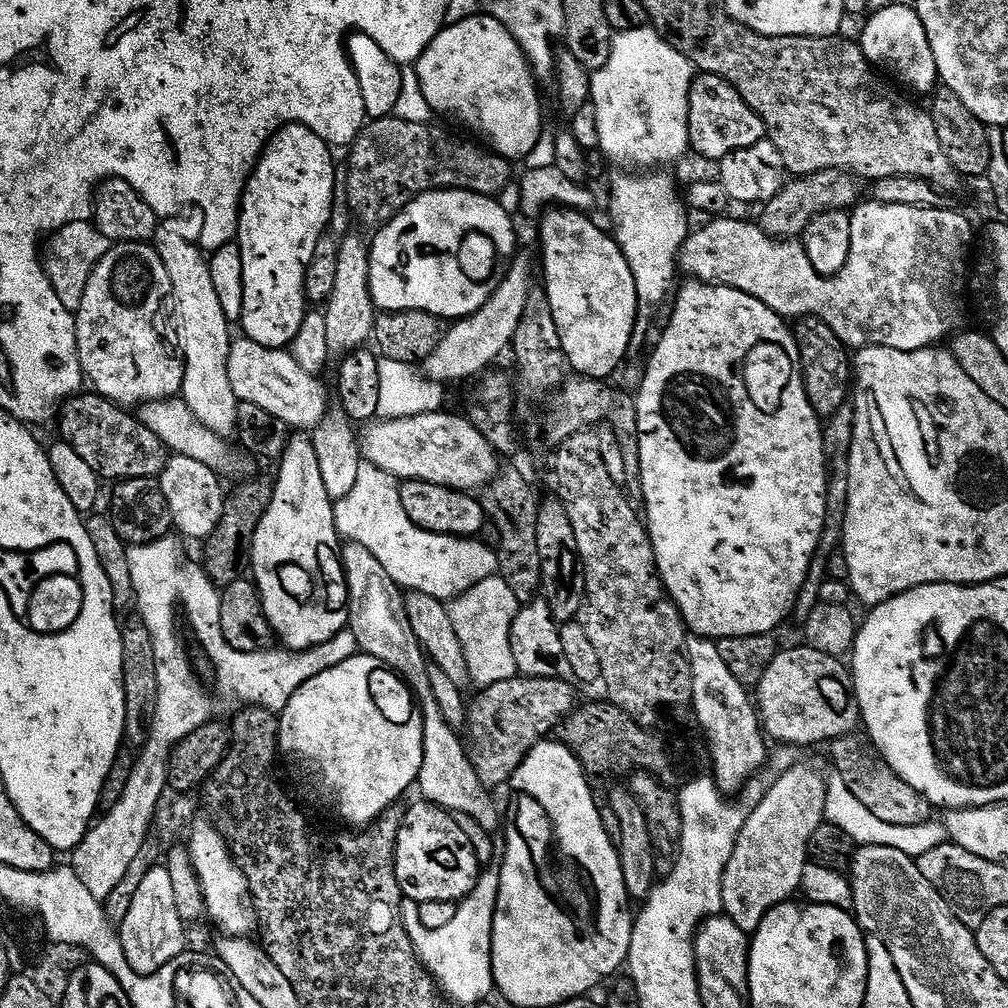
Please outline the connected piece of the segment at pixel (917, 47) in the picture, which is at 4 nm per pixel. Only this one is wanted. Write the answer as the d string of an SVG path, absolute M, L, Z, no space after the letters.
M888 4L885 8L878 9L865 22L864 29L861 30L860 36L858 35L858 43L871 67L881 73L889 72L893 76L891 79L897 85L905 84L909 88L907 89L909 93L928 91L931 93L937 87L935 86L938 84L936 63L915 7L908 5L907 8L904 4Z

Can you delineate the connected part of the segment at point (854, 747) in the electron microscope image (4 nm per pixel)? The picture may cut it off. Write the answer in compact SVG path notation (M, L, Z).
M849 734L838 736L831 741L832 764L836 767L835 775L840 783L848 787L851 794L882 821L893 823L894 826L922 824L926 820L925 801L921 800L920 795L910 786L906 786L906 782L902 782L896 772L892 771L863 739L861 740L856 734Z

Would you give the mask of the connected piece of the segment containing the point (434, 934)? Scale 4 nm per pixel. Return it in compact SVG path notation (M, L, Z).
M481 873L471 892L457 903L450 922L446 922L445 926L422 926L419 907L413 900L404 898L398 905L403 930L415 947L421 965L431 973L441 991L455 1003L476 1004L493 993L491 941L498 884L499 877L495 873Z

